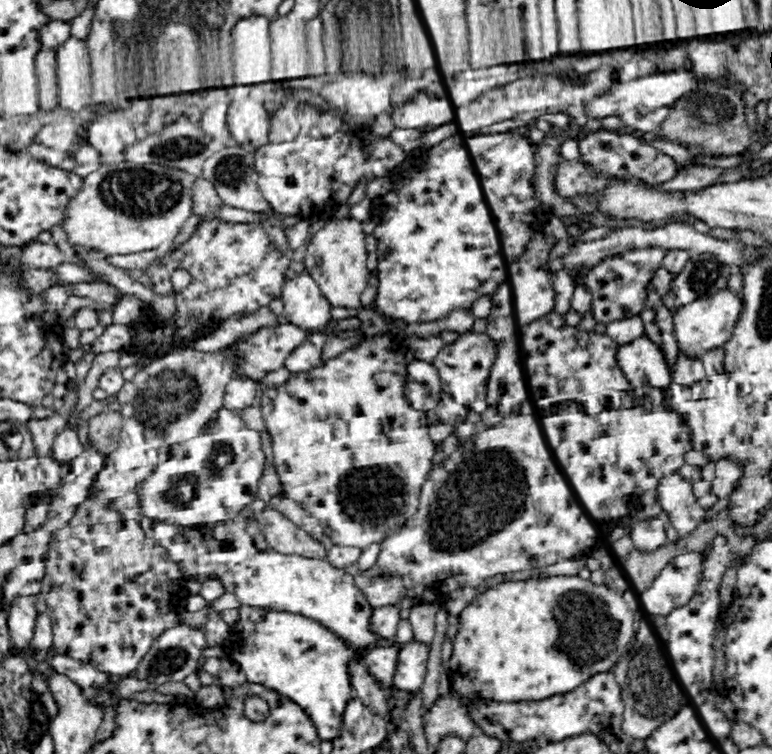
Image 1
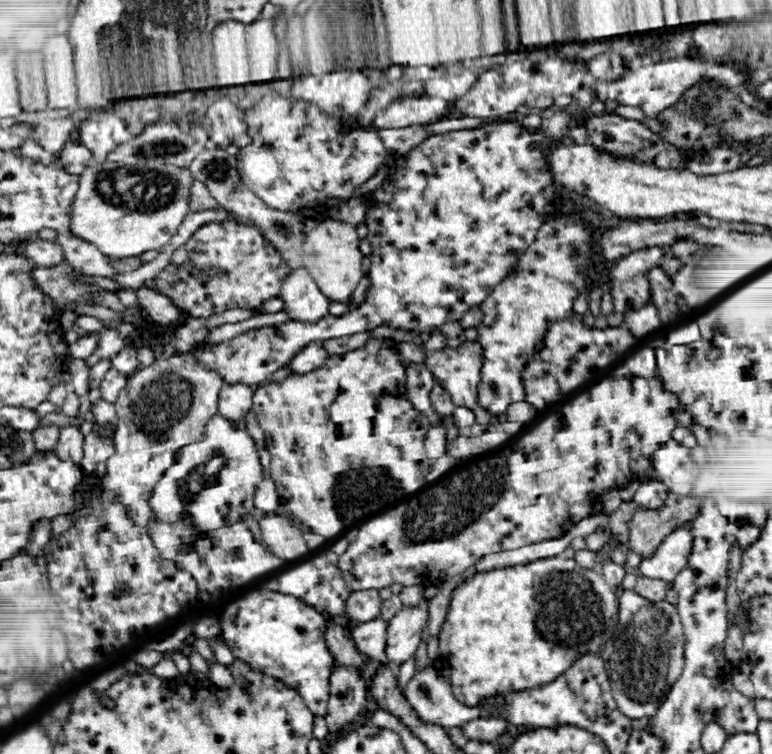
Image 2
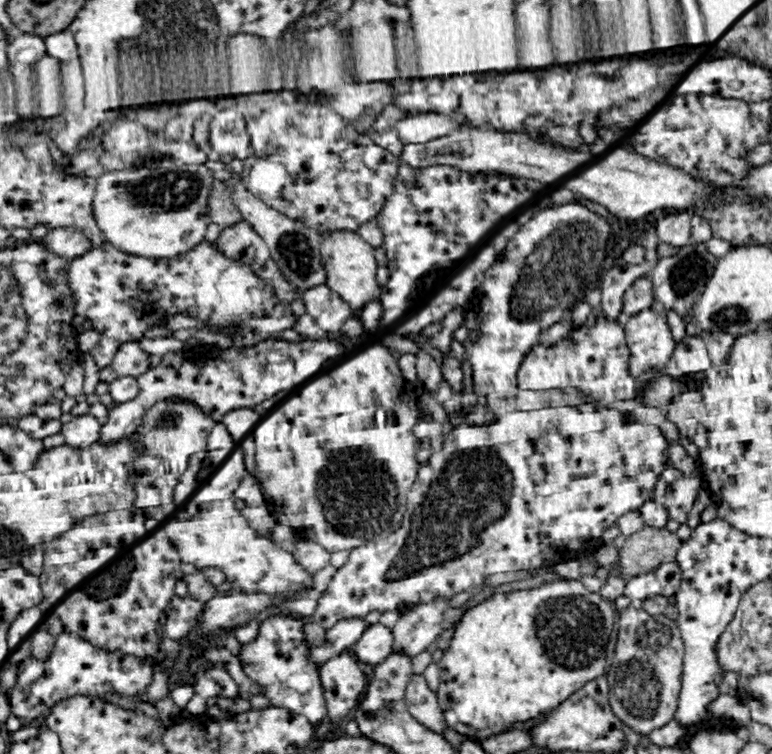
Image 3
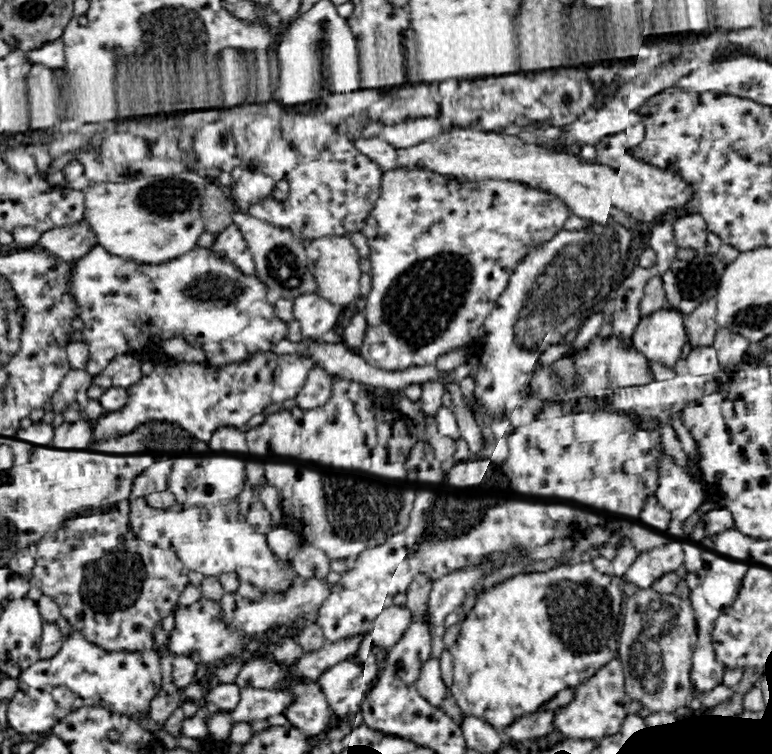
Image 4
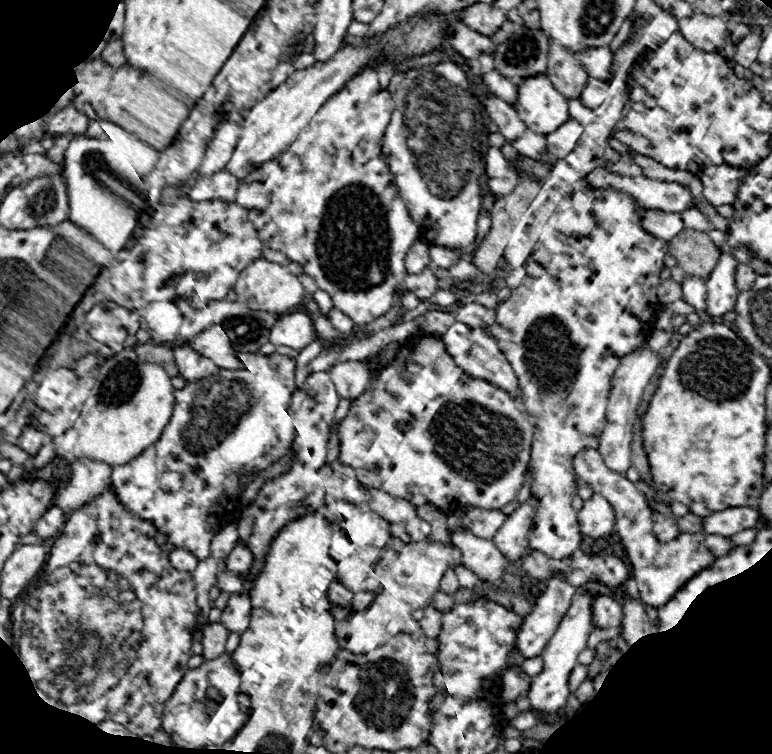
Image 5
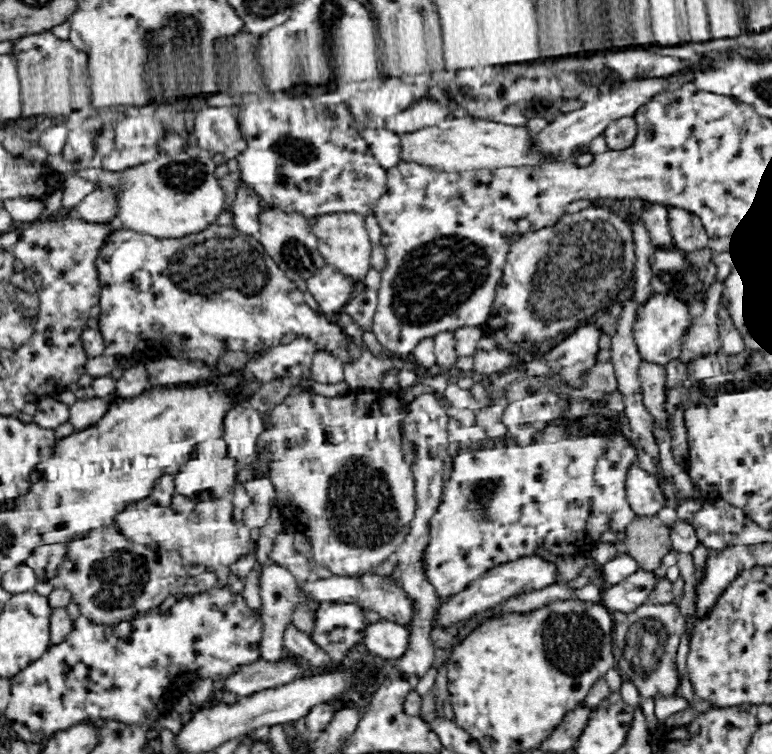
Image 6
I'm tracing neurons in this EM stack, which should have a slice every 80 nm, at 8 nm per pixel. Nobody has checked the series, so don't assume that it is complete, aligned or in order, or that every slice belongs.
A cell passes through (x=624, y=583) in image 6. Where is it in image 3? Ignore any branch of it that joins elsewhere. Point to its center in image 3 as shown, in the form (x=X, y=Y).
(x=663, y=581)

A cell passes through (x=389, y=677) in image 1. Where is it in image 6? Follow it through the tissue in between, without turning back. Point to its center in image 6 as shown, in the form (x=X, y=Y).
(x=384, y=638)

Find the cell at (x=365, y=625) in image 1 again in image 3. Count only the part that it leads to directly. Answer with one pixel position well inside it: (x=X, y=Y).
(x=217, y=535)

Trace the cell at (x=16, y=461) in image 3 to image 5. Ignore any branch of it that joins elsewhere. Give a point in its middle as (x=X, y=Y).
(x=190, y=718)

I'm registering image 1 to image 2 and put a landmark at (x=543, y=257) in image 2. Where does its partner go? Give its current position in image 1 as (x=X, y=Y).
(x=530, y=266)

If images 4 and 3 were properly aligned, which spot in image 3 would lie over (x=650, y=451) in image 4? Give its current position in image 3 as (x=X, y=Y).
(x=644, y=445)

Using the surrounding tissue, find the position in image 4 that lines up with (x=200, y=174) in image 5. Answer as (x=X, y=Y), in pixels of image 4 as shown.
(x=379, y=134)

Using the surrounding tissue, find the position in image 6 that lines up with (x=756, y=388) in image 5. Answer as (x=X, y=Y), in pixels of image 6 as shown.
(x=585, y=681)

